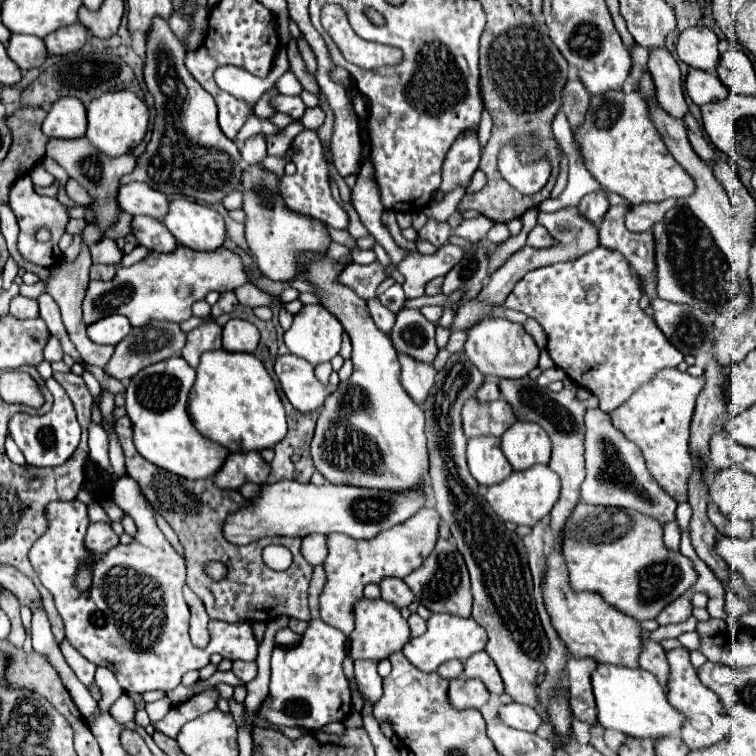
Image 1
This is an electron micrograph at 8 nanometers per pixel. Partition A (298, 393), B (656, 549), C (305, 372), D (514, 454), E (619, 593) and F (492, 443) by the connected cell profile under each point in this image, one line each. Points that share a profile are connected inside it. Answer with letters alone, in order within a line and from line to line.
A C
B E
D
F

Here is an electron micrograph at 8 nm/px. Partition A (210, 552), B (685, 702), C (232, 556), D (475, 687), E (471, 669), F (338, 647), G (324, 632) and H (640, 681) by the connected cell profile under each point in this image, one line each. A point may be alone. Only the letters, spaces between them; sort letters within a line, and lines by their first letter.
A C
B
D
E
F G
H

